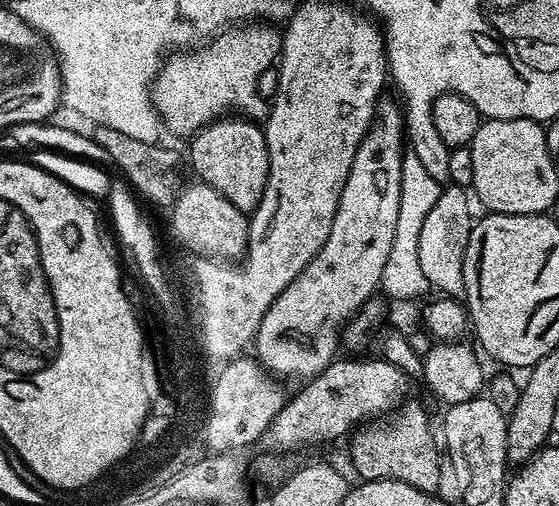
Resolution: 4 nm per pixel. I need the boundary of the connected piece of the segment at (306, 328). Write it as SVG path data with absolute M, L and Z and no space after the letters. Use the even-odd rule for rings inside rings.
M381 100L376 105L376 113L369 123L369 130L363 136L355 158L351 160L351 172L347 172L347 184L343 184L339 208L335 208L335 220L331 220L331 232L327 232L323 248L309 261L307 268L303 268L303 272L299 272L299 276L291 280L291 284L287 284L283 292L279 292L279 296L273 301L271 308L267 308L259 324L255 339L256 361L278 379L290 378L291 381L297 382L296 384L304 384L319 372L323 372L323 368L327 368L329 363L338 357L338 331L378 293L383 264L387 264L391 240L395 240L395 223L399 217L401 159L407 146L405 116L402 107L394 102ZM325 325L337 330L337 334L333 330L324 334L321 326Z

